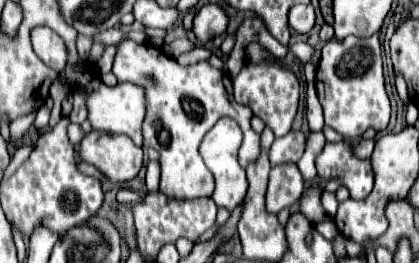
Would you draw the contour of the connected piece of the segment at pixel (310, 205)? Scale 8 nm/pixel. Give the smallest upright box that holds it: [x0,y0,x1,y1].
[301,185,329,223]

